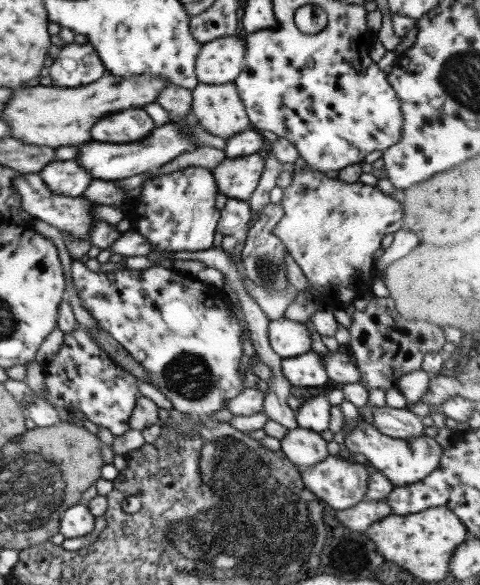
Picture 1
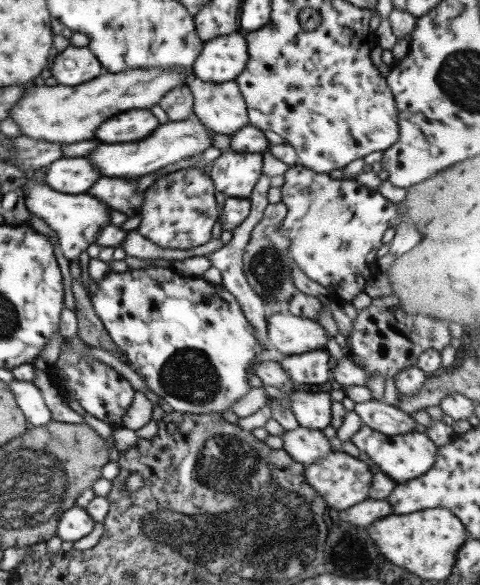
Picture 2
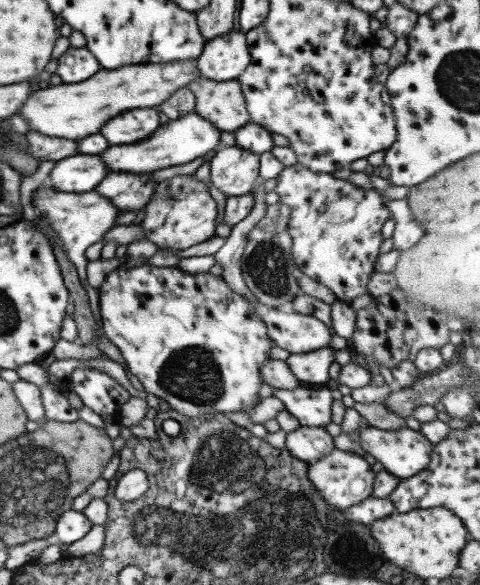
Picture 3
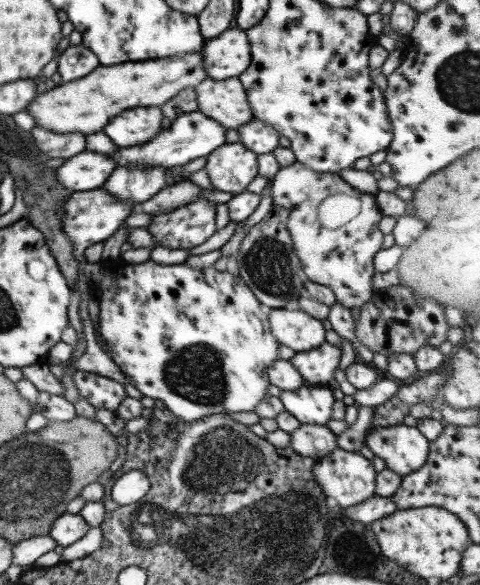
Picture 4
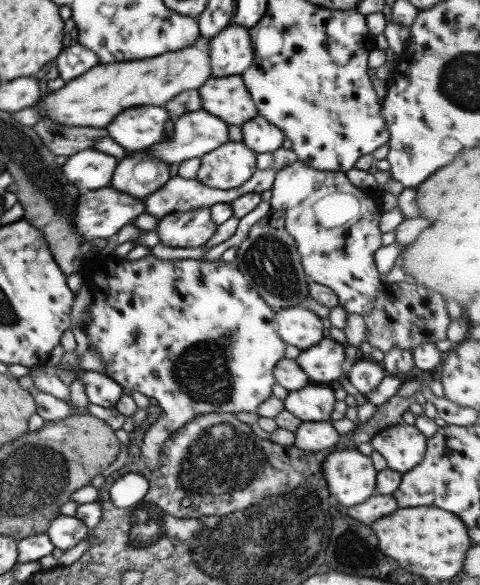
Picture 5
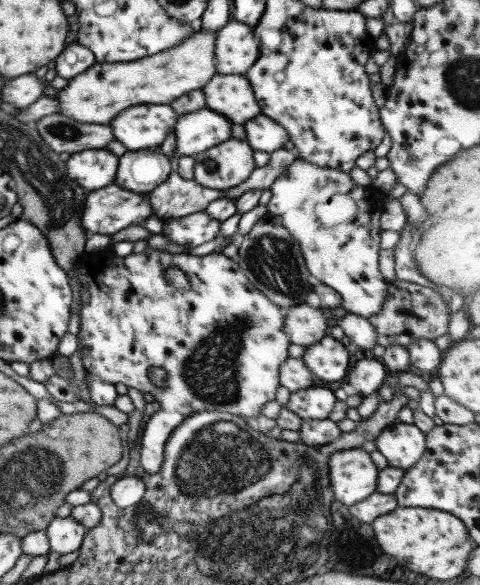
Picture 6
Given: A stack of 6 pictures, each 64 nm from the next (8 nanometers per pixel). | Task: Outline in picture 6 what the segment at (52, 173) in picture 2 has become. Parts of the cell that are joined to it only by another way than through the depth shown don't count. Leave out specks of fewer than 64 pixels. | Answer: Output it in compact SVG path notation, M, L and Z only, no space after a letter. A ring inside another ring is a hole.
M105 148L70 154L64 162L66 177L75 181L85 192L104 188L114 181L117 158Z

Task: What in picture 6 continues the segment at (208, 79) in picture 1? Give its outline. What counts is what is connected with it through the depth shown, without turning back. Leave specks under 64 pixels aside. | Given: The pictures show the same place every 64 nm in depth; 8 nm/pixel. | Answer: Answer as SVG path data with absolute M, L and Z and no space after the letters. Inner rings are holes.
M235 20L221 26L215 35L213 54L217 74L245 74L259 55L259 42L253 27Z

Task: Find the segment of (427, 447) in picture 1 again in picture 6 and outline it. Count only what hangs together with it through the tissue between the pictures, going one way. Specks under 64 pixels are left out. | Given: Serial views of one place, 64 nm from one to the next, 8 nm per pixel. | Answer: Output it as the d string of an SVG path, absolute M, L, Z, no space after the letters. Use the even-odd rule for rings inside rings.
M398 421L387 426L375 438L375 448L393 468L407 469L425 450L425 435L413 424Z

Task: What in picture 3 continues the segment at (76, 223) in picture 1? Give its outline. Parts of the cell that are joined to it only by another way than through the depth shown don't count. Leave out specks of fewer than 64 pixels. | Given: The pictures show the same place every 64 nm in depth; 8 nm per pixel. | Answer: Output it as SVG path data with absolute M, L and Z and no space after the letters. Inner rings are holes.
M49 188L35 189L32 192L31 205L38 215L47 218L51 232L58 236L67 258L76 268L81 286L85 288L84 274L87 260L83 252L87 246L101 241L105 232L116 226L115 217L122 211L113 207L106 198L99 197L94 190L84 193L63 193Z

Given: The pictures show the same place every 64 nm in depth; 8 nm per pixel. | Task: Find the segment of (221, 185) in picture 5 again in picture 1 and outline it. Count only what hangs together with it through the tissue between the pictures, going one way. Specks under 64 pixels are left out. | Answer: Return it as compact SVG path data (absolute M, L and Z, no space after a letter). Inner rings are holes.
M253 153L239 158L224 157L211 171L217 191L229 199L245 201L255 191L264 161L261 153Z

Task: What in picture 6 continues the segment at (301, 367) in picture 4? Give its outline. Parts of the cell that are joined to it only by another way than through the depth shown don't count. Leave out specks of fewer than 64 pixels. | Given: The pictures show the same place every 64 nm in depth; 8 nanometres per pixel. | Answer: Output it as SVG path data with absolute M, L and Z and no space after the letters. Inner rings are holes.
M338 334L325 335L313 342L300 359L313 377L327 382L344 379L353 360L345 350L345 341Z

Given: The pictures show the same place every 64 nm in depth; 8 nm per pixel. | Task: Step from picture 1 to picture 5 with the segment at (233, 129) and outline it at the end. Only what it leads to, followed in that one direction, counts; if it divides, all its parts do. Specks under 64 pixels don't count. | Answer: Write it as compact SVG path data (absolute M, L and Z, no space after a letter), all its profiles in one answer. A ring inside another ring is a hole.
M240 75L225 78L210 76L197 88L197 92L201 109L227 125L240 126L258 115Z

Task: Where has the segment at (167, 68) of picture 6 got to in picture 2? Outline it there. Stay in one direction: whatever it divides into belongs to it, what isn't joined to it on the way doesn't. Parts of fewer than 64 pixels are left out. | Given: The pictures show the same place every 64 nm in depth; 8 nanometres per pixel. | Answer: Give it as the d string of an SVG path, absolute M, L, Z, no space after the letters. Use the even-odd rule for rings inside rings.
M135 69L121 72L103 72L77 86L33 86L27 88L15 106L9 110L9 118L17 124L19 134L35 140L73 144L94 138L95 128L105 118L121 110L148 109L157 105L161 96L175 85L183 84L185 70Z

